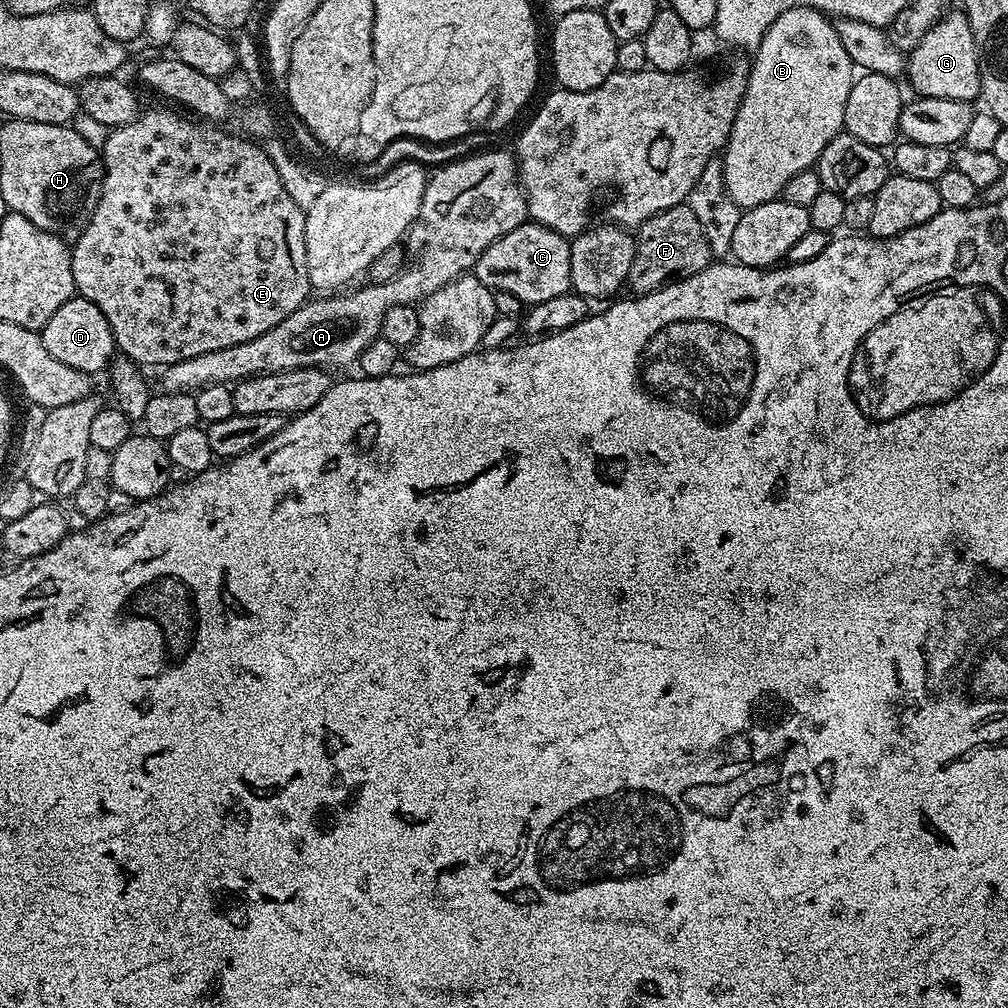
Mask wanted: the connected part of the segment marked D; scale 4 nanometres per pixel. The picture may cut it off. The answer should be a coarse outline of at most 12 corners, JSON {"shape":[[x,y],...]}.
{"shape":[[79,294],[39,333],[42,346],[89,374],[117,351],[110,322]]}

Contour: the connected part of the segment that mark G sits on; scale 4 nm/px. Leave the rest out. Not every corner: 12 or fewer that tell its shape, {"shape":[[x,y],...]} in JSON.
{"shape":[[963,11],[906,60],[917,97],[975,101],[980,59]]}

